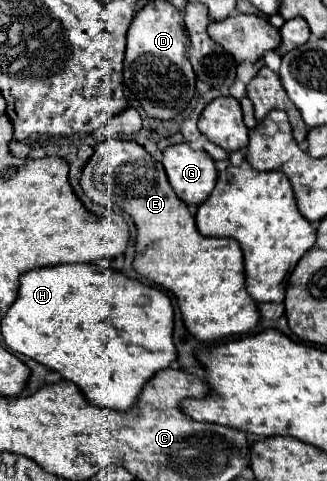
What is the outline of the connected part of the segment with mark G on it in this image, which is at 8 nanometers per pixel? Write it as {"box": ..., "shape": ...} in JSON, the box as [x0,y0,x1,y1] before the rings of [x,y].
{"box":[162,143,218,205],"shape":[[[188,143],[164,149],[162,165],[176,195],[186,205],[200,205],[208,199],[216,185],[218,171],[214,159],[206,151],[196,151]]]}

